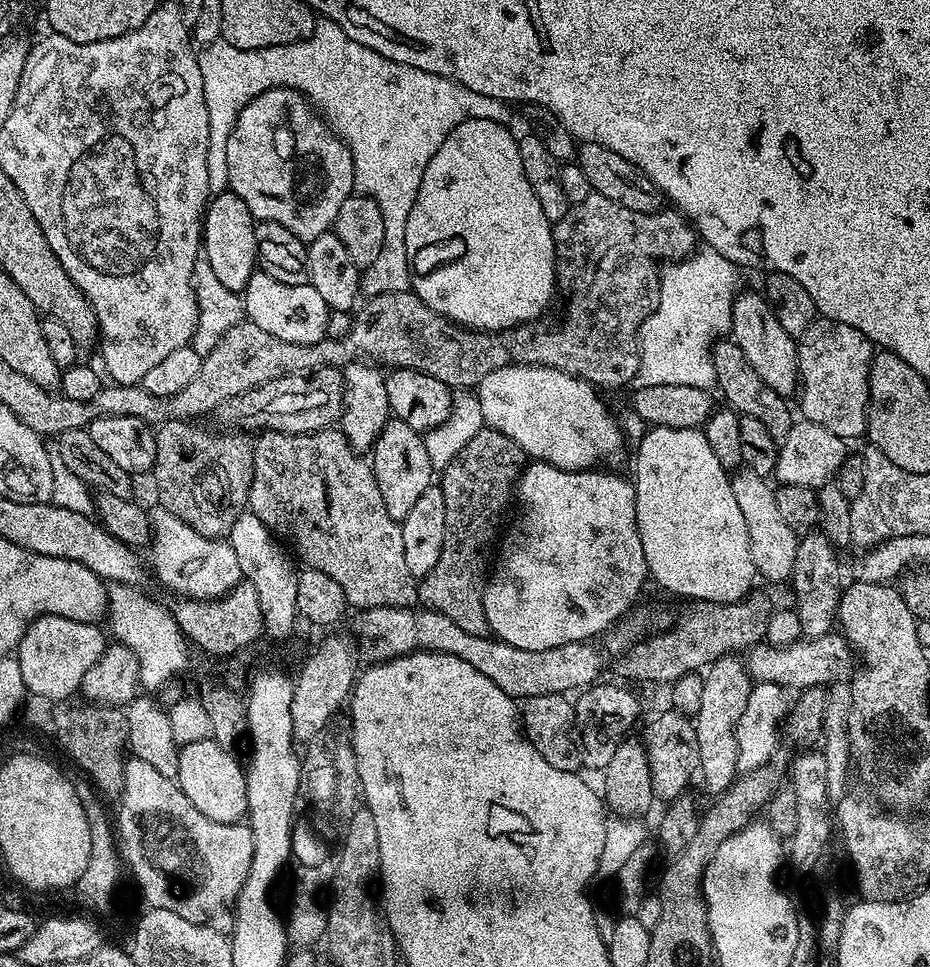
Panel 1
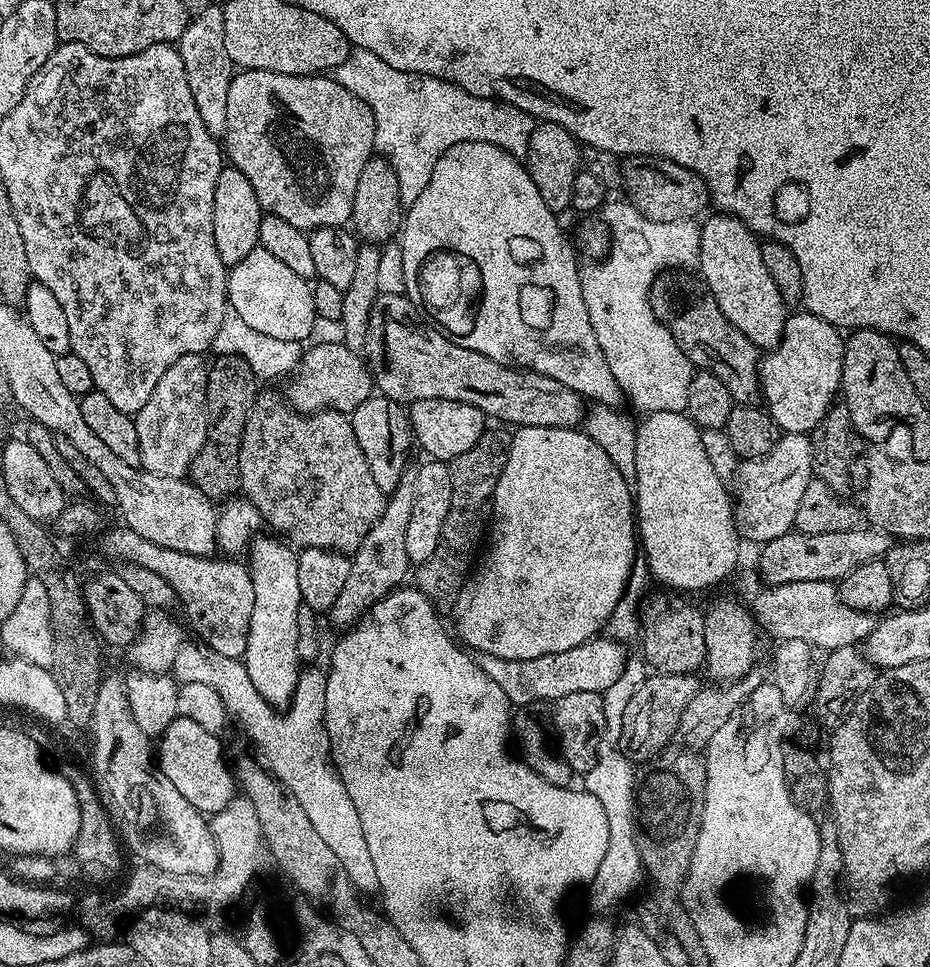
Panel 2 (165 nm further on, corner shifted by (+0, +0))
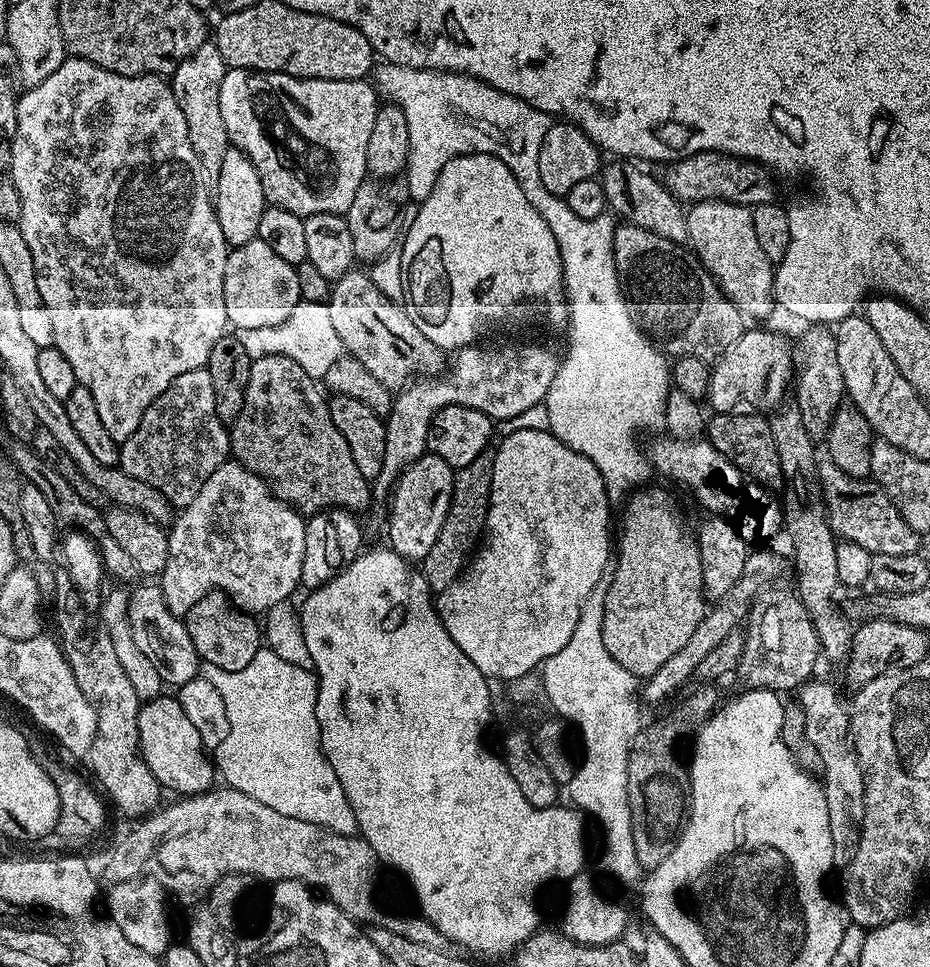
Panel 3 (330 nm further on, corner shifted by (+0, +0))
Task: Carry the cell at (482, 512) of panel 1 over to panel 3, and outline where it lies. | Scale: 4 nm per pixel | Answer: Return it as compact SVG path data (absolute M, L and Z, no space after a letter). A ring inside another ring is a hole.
M491 451L478 454L470 466L455 469L452 477L452 497L450 510L446 514L446 522L442 522L442 530L438 534L438 542L430 549L430 554L422 561L422 575L433 593L446 590L463 572L470 557L477 551L482 540L484 523L488 517L488 503L492 489L492 471L494 455Z

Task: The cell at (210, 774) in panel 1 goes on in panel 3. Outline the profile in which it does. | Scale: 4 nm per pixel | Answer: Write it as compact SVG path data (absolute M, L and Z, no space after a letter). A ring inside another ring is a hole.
M161 694L153 700L141 703L138 714L138 738L140 753L161 789L168 791L169 788L172 792L180 792L176 794L181 797L186 797L198 796L213 787L213 761L205 749L202 738L198 738L198 729L190 723L186 710L182 710L175 695Z

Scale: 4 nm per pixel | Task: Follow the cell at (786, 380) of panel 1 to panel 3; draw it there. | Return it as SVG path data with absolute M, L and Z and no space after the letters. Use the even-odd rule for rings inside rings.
M703 200L691 205L687 209L688 238L691 251L695 252L696 259L703 264L704 269L716 280L716 285L724 292L724 297L741 312L744 317L752 322L764 322L771 314L776 303L776 274L774 262L766 258L762 245L758 242L758 233L754 230L752 208L742 204L731 204L725 200Z

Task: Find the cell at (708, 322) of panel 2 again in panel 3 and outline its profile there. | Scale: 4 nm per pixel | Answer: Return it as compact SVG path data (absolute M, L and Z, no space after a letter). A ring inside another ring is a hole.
M624 222L612 233L612 253L616 272L620 276L620 290L624 294L624 301L628 303L628 308L641 332L661 352L672 358L693 356L712 362L726 350L726 346L734 346L734 342L742 338L746 331L746 317L736 309L734 302L724 297L723 290L696 259L695 252L658 234Z

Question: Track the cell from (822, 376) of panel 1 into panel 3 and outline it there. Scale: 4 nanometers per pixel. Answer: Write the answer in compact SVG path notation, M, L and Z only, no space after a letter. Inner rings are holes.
M749 327L711 365L707 402L712 403L712 412L719 414L747 406L752 410L775 409L785 403L784 395L789 395L794 384L794 344L790 339L776 332L763 332L763 327Z

